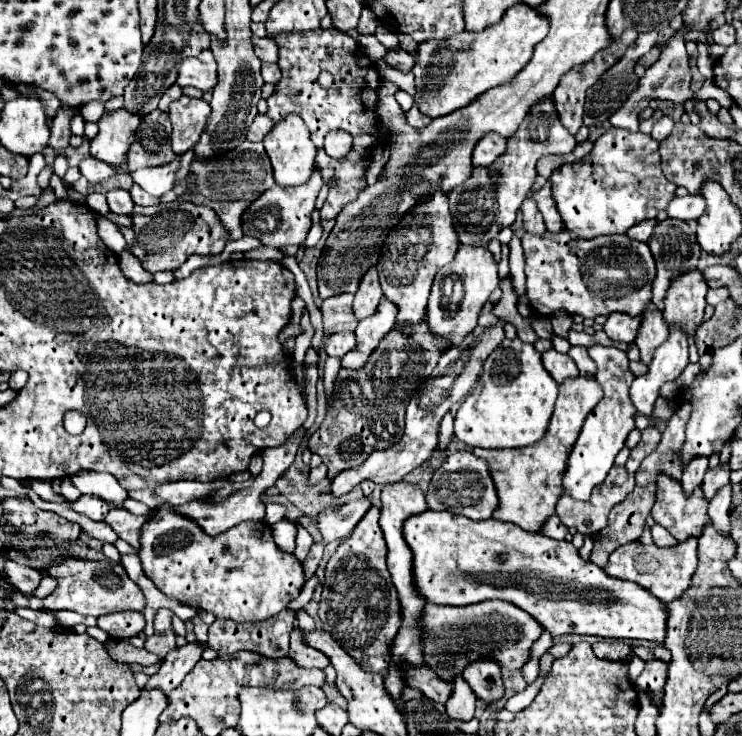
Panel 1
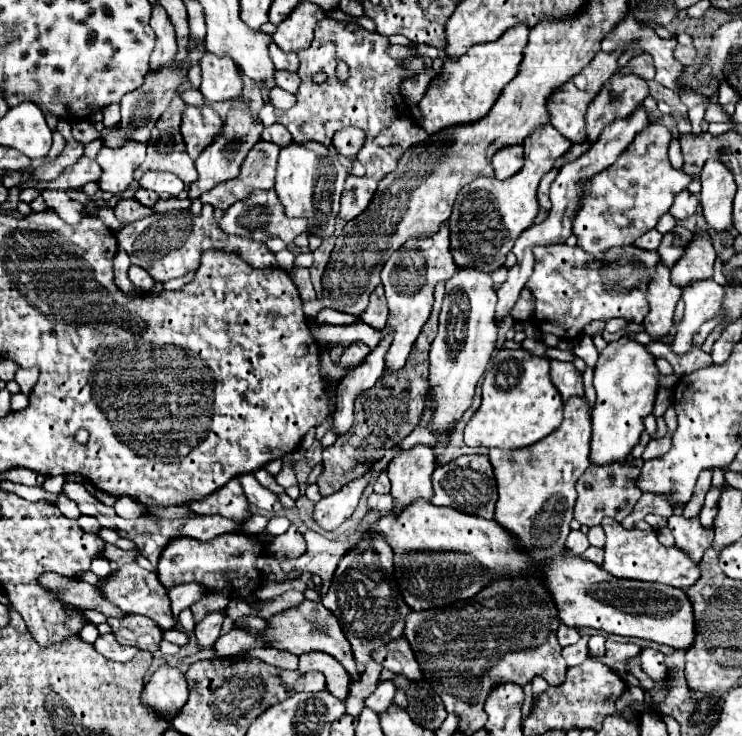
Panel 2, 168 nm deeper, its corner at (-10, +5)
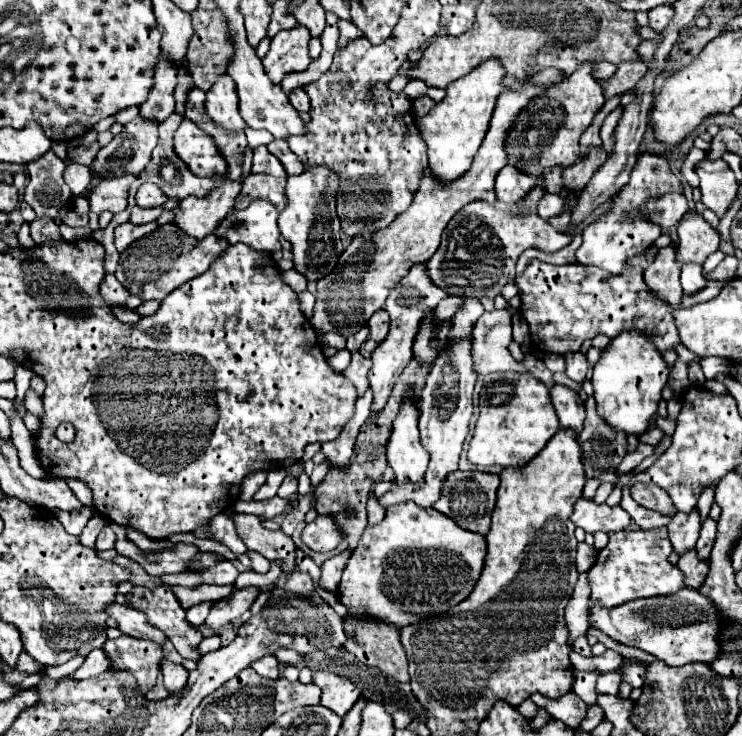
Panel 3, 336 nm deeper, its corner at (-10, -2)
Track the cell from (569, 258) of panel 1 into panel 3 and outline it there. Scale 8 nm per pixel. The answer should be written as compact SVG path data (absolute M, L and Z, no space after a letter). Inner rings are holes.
M532 260L524 274L516 280L516 286L522 292L522 318L528 322L532 342L540 352L578 352L582 340L594 338L596 334L614 338L622 330L650 334L660 352L670 350L676 342L680 342L676 326L668 326L672 320L670 308L652 296L642 280L642 268L638 266L626 266L622 274L606 278L604 270L592 266L554 266ZM576 336L582 336L582 340L578 342Z

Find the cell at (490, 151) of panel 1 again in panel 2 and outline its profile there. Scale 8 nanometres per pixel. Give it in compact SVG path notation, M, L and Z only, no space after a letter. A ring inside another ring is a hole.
M520 145L506 147L492 157L492 165L498 179L508 179L516 175L524 165L524 149Z

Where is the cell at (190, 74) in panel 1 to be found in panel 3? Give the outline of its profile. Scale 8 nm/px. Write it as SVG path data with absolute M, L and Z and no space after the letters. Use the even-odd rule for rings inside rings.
M218 76L218 84L206 92L206 114L226 130L242 130L246 126L238 112L238 94L230 76Z

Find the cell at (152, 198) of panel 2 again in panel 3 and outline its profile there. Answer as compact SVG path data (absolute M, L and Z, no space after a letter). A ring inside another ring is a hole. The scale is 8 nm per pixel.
M134 206L132 212L130 212L130 220L134 224L146 224L146 222L152 222L152 220L158 220L162 214L164 214L164 206L158 206L158 208L138 208Z

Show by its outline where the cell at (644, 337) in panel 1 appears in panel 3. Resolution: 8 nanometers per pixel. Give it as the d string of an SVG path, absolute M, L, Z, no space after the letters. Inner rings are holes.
M674 246L662 248L654 262L644 270L644 280L650 292L664 300L672 310L682 306L682 288L680 288L680 266L676 262Z

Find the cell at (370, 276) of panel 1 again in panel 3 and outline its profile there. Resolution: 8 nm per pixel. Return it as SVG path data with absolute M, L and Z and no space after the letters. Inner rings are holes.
M378 310L372 314L372 318L368 320L368 340L364 342L364 346L360 348L360 354L362 356L370 356L372 350L386 338L388 334L388 326L390 326L390 318L388 318L388 312L386 310Z

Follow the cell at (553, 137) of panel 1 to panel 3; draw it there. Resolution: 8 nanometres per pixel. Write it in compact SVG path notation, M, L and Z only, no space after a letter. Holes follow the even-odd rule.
M536 178L536 186L526 194L522 202L518 202L520 214L502 212L486 204L484 200L472 200L458 212L446 232L442 234L442 242L438 252L428 260L428 276L440 288L446 288L450 296L490 296L502 292L506 282L514 282L514 268L518 256L526 248L540 248L544 252L554 252L564 248L572 238L554 230L544 218L536 214L538 200L546 194L544 178Z

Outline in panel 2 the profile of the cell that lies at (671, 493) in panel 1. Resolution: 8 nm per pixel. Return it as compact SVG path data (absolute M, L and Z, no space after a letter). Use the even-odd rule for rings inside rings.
M672 515L668 519L668 529L674 533L676 547L684 551L694 563L700 563L704 551L712 545L712 529L702 529L698 517L686 521L682 515Z

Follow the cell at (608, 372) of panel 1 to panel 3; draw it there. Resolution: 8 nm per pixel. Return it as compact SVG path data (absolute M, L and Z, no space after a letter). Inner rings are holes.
M622 332L610 340L606 352L592 372L594 400L598 414L610 428L626 434L642 434L650 428L650 418L658 410L662 388L668 382L670 368L646 334Z

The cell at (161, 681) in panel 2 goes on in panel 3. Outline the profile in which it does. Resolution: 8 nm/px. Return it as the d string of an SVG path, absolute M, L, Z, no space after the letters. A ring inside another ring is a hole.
M162 660L160 668L162 668L162 674L164 674L164 686L170 694L182 692L182 688L186 688L188 670L184 670L180 664L172 664L168 660Z

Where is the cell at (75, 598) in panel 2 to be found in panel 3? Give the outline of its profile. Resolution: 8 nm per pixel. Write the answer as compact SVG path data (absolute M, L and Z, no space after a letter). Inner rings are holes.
M110 602L110 604L106 604L106 614L110 618L114 618L118 622L118 628L124 634L128 634L128 636L144 638L144 640L154 640L158 644L164 644L164 640L166 640L166 636L162 632L158 632L158 628L148 624L144 614L136 612L134 608L130 608L126 604Z

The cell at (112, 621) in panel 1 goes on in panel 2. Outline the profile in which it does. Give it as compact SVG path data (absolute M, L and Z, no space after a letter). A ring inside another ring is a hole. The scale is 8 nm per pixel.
M126 615L124 619L108 619L108 625L112 627L116 641L122 645L132 645L150 653L160 649L162 629L158 629L148 617Z

